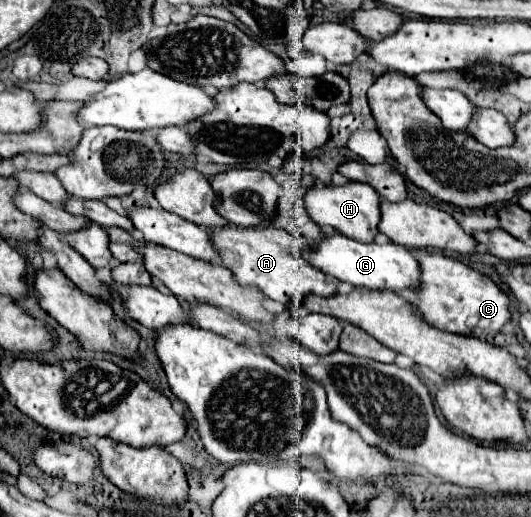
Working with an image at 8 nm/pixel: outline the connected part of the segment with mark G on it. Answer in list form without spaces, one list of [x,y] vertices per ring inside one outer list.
[[[325,235],[319,245],[315,245],[315,251],[309,255],[309,261],[325,271],[329,277],[335,277],[339,281],[351,283],[355,287],[365,287],[371,291],[407,291],[417,287],[421,281],[421,269],[419,261],[411,255],[407,247],[395,245],[395,243],[359,243],[355,239],[349,239],[345,235]]]

